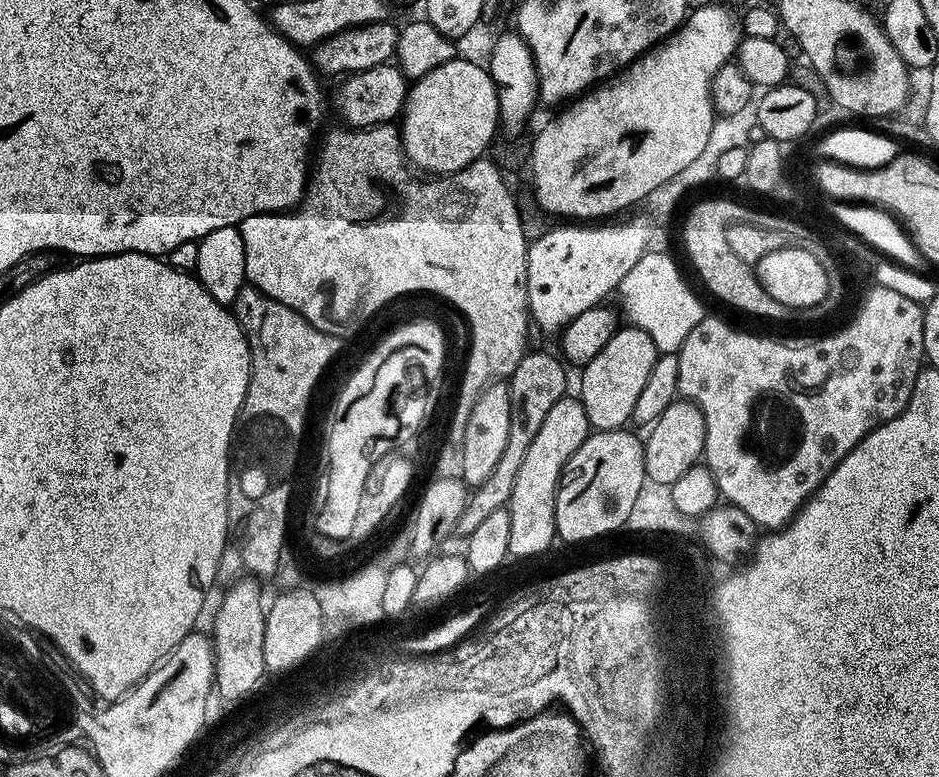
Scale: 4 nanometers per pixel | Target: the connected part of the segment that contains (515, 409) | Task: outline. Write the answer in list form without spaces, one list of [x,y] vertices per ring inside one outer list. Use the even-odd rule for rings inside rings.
[[[525,351],[522,362],[514,366],[511,376],[507,377],[508,393],[510,394],[510,438],[506,438],[506,450],[502,450],[502,458],[498,458],[498,466],[494,466],[494,474],[486,478],[469,495],[466,506],[462,510],[462,518],[458,518],[454,529],[455,535],[466,538],[474,534],[474,530],[488,515],[494,514],[494,510],[507,508],[508,501],[514,494],[514,478],[518,478],[518,469],[522,467],[522,461],[526,458],[526,450],[534,442],[538,429],[546,418],[546,413],[554,407],[569,391],[568,376],[564,373],[566,364],[555,351],[532,352]]]

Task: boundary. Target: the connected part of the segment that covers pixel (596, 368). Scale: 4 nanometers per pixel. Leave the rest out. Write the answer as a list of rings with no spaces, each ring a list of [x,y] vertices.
[[[620,326],[610,342],[594,354],[592,361],[583,365],[578,398],[584,404],[586,418],[593,429],[608,432],[612,428],[624,428],[631,421],[634,402],[638,402],[638,394],[642,394],[642,386],[646,386],[650,370],[654,370],[657,355],[654,342],[644,330]]]

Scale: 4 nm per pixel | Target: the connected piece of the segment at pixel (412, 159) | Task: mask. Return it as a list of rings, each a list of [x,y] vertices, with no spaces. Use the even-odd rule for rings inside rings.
[[[453,58],[450,62],[446,62],[442,66],[438,66],[434,70],[430,70],[424,75],[421,80],[415,81],[409,87],[408,97],[404,99],[404,110],[398,120],[398,127],[400,130],[400,144],[404,147],[404,154],[407,163],[411,165],[413,169],[419,170],[424,174],[451,174],[454,172],[461,172],[466,166],[470,166],[475,160],[481,159],[485,155],[484,152],[492,144],[492,139],[498,135],[498,123],[500,120],[499,114],[499,94],[495,81],[492,80],[492,76],[489,69],[482,63],[475,64],[472,60],[460,60],[461,58]]]

